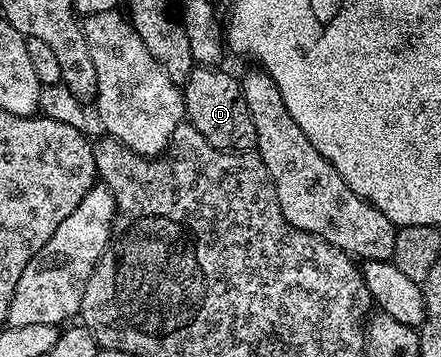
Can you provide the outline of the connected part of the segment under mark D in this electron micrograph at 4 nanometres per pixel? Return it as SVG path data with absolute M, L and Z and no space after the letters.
M195 66L184 85L186 101L185 119L214 148L222 152L254 152L258 135L256 125L252 122L252 114L248 114L248 102L244 102L242 81L230 72L221 72L221 67L203 68Z

